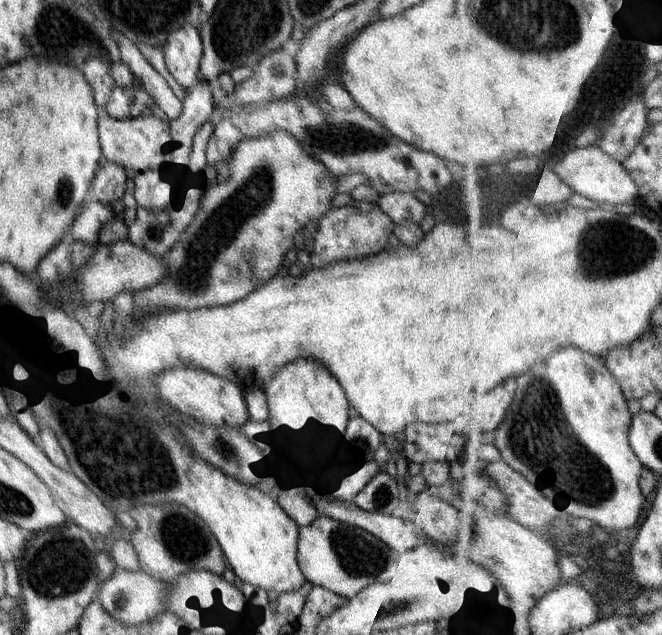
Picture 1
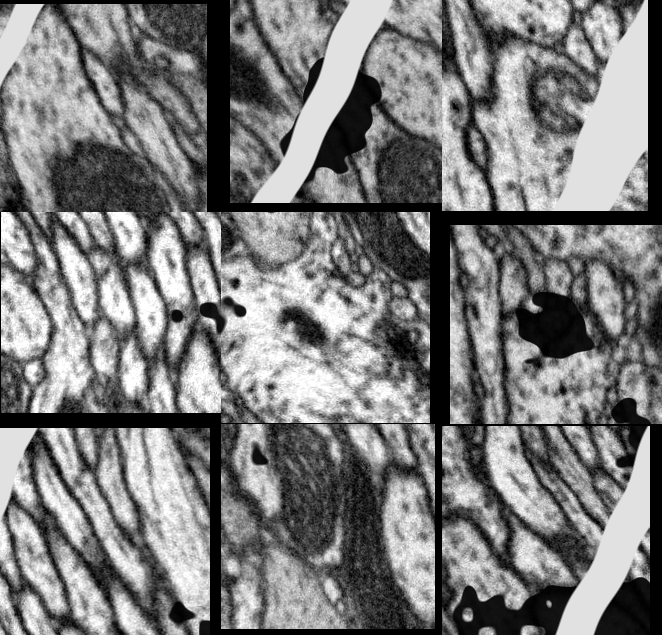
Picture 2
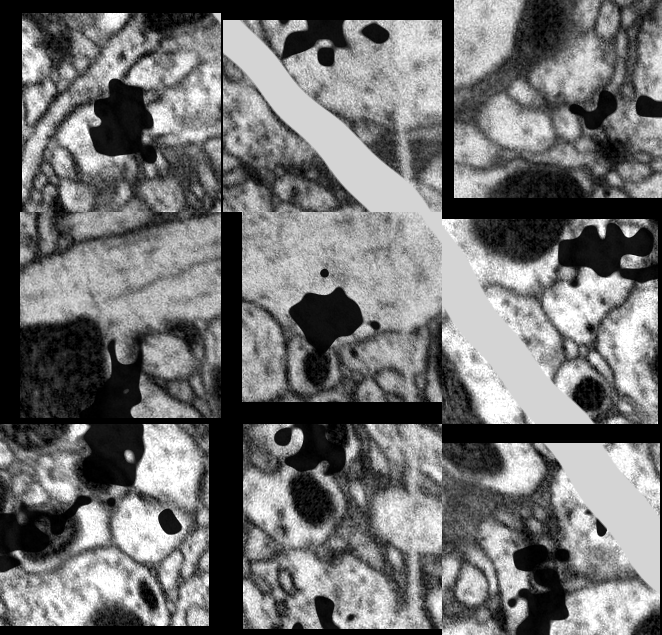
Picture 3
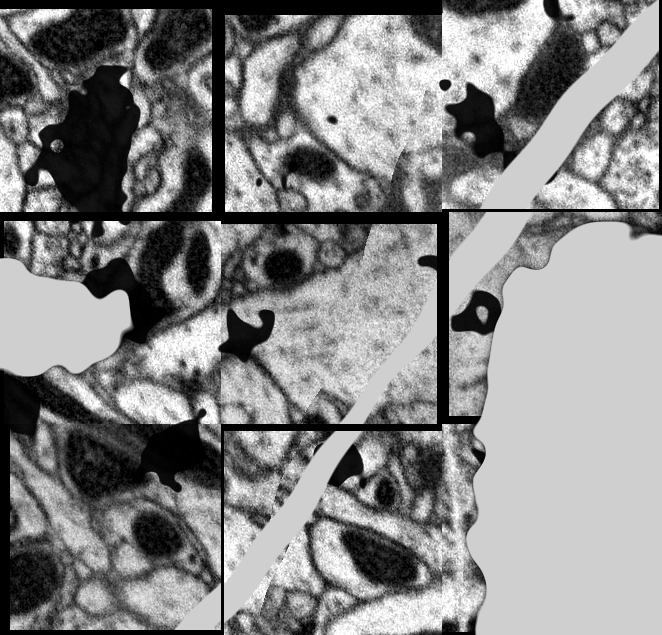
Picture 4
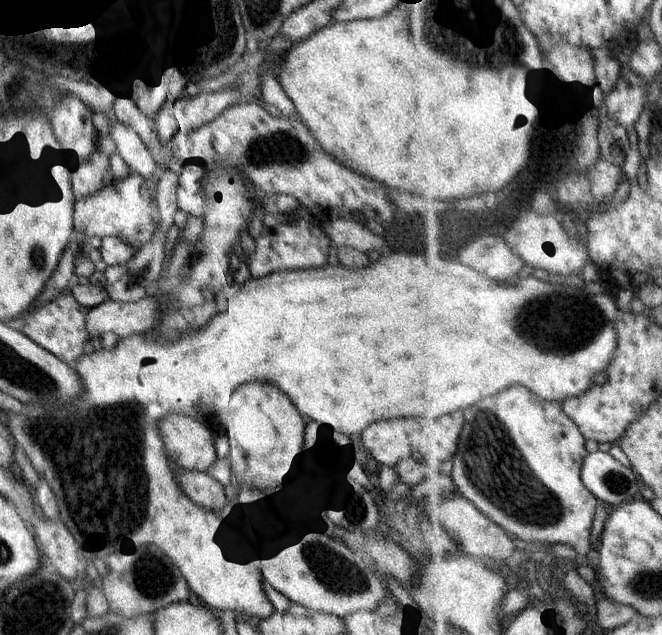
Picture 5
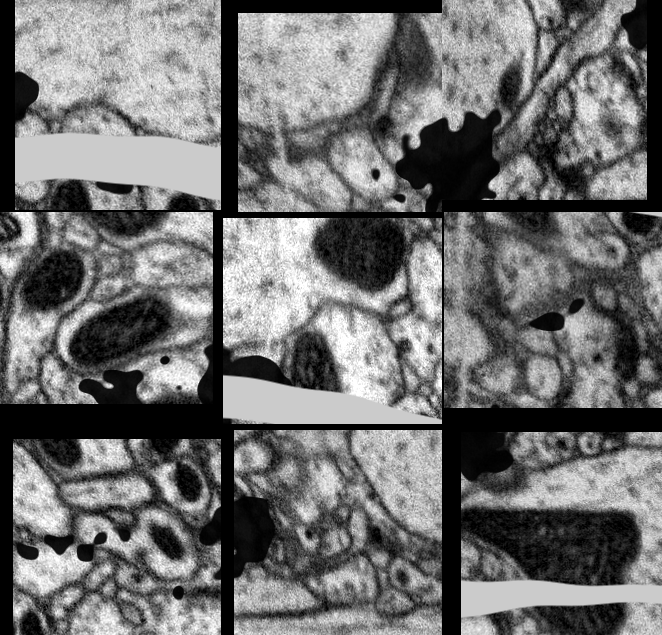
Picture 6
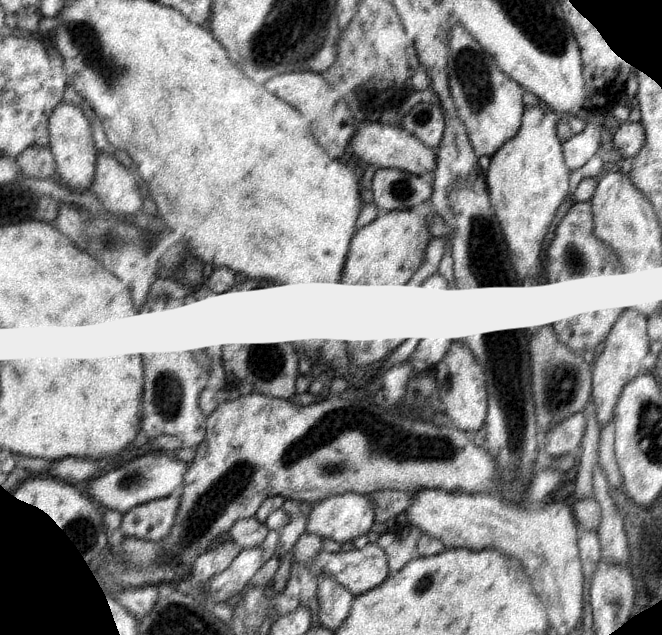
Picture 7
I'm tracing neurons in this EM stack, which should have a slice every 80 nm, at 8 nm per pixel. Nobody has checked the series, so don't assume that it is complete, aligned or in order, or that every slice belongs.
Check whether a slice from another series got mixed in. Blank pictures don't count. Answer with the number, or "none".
2

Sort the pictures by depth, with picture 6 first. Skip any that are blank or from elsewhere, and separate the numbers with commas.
6, 3, 5, 1, 4, 7

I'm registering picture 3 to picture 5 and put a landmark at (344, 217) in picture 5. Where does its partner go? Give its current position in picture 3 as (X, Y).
(290, 174)

